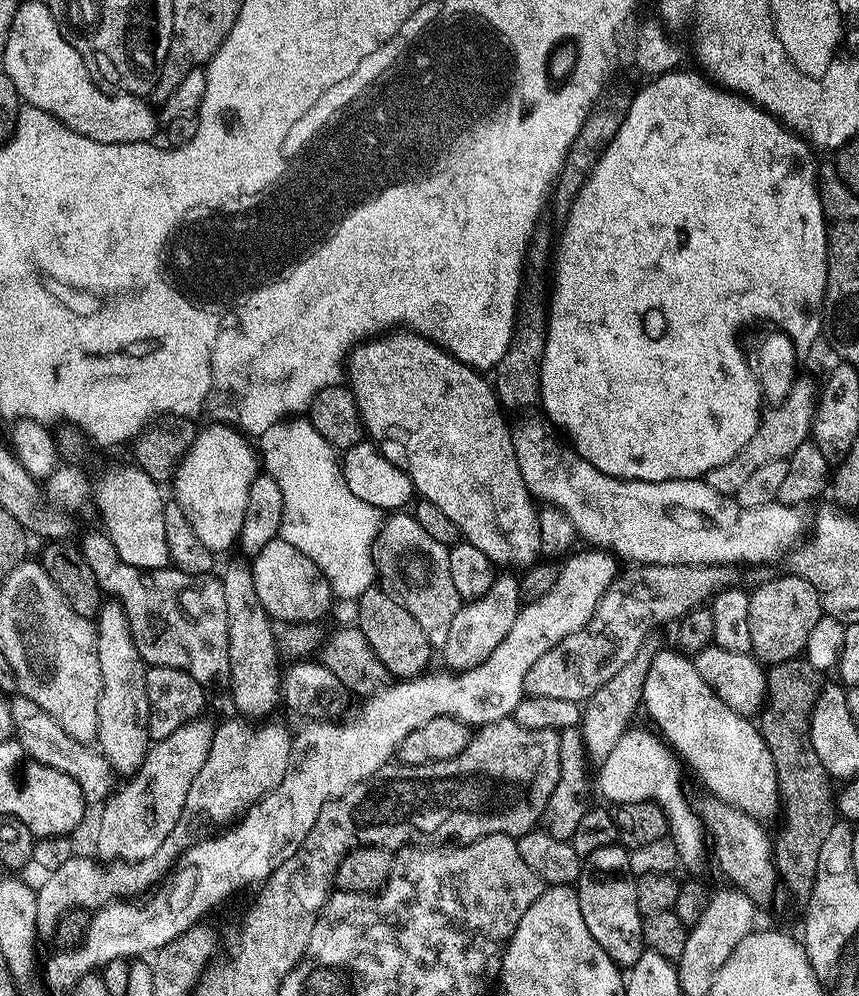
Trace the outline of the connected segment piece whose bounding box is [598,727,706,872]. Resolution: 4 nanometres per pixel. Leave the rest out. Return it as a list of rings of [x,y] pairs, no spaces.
[[[633,727],[622,734],[618,746],[599,765],[600,792],[613,805],[626,802],[646,802],[654,800],[668,819],[668,830],[680,855],[680,863],[686,869],[696,872],[704,864],[706,850],[706,824],[692,809],[690,801],[684,797],[684,784],[680,781],[681,761],[671,747],[655,731]]]

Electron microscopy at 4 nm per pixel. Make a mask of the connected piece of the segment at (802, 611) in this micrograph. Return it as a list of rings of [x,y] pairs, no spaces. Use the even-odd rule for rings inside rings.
[[[783,574],[777,580],[768,580],[750,592],[751,655],[761,664],[771,666],[795,660],[803,653],[810,630],[818,626],[822,609],[820,596],[800,576]]]

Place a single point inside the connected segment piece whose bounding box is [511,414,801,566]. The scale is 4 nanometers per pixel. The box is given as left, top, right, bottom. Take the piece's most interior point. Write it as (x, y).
(678, 521)

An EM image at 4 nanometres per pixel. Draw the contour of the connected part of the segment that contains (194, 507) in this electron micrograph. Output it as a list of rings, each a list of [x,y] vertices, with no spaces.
[[[223,422],[209,425],[209,428],[201,427],[197,431],[196,441],[176,468],[174,500],[182,506],[186,518],[190,518],[194,534],[202,538],[213,554],[220,554],[227,548],[237,547],[242,518],[246,514],[246,498],[250,498],[252,483],[262,464],[253,441],[241,429]]]

